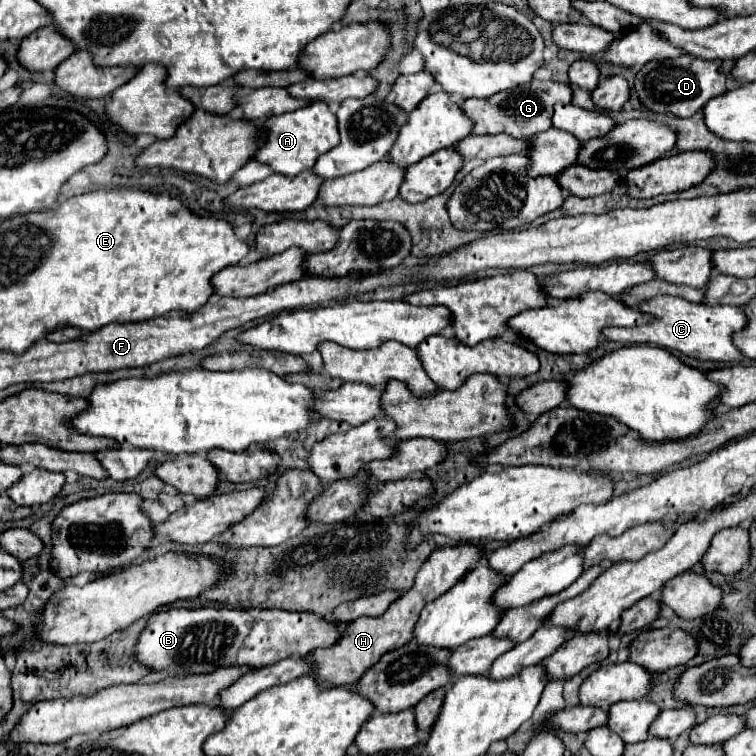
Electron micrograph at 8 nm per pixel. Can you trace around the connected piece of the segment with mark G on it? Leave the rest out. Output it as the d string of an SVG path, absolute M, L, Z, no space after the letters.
M533 80L531 84L525 84L521 88L513 88L509 92L497 92L489 98L469 98L469 100L461 100L459 108L473 120L473 134L485 136L485 134L509 134L515 140L529 140L531 136L545 132L551 126L551 116L553 116L553 106L561 102L561 104L569 104L571 102L571 88L567 84L559 84L559 82L537 82Z

